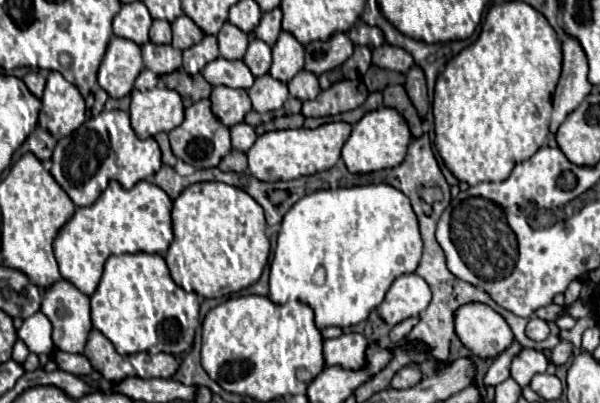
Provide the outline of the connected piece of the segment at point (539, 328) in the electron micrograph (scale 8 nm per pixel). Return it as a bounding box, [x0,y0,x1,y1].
[526,317,550,341]

